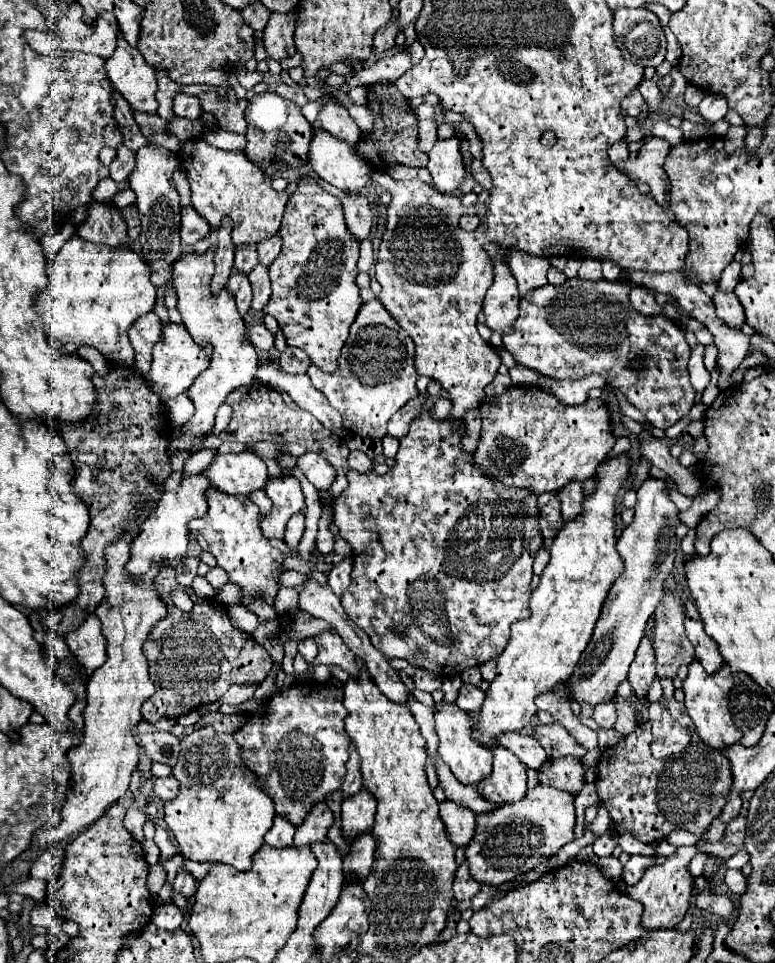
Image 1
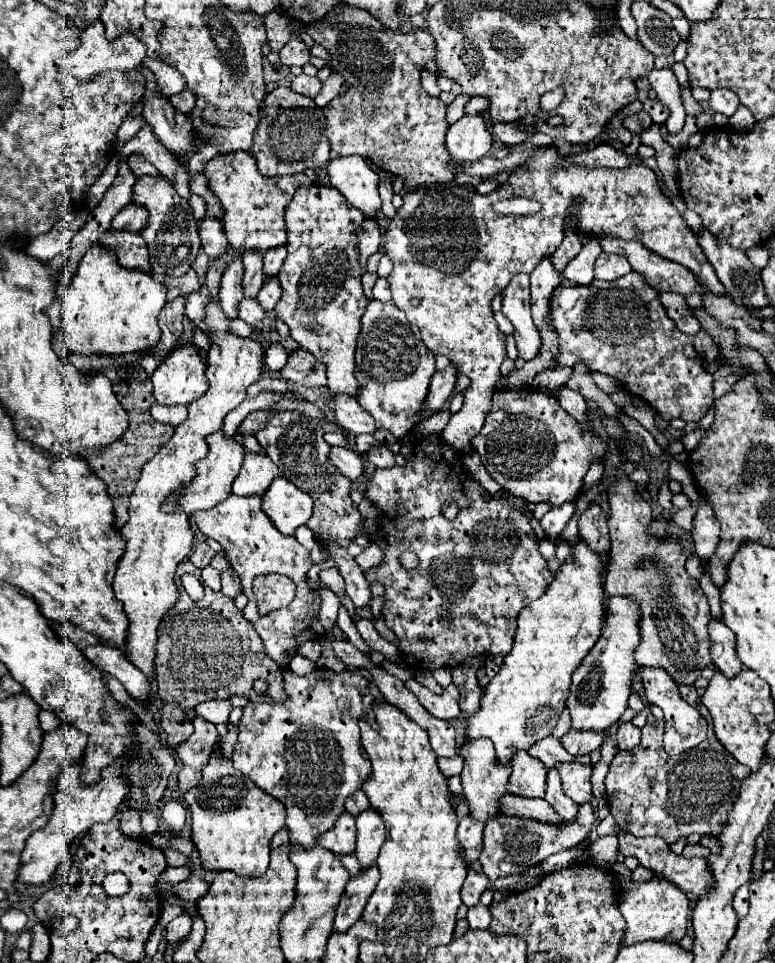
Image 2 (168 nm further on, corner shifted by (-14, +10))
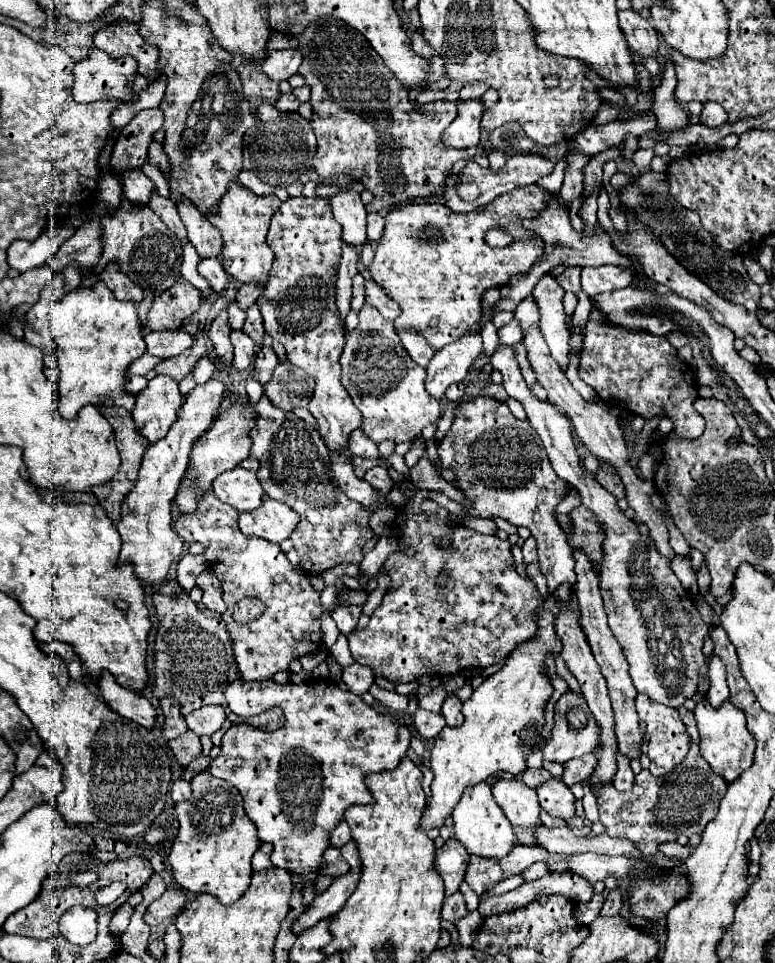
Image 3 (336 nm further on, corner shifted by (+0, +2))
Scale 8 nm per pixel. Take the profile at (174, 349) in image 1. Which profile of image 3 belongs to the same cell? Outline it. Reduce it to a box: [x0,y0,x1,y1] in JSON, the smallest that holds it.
[131,374,183,444]

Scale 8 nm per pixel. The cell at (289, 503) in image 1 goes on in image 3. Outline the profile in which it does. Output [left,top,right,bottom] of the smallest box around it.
[239,498,299,544]

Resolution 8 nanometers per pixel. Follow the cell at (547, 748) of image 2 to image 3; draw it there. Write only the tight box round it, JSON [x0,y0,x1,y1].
[521,768,551,788]

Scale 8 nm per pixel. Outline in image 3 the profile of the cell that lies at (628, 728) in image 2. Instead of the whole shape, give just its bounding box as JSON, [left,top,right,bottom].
[613,756,633,790]

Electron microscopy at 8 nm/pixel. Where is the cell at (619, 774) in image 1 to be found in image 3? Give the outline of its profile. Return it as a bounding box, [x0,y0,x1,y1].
[599,708,727,854]

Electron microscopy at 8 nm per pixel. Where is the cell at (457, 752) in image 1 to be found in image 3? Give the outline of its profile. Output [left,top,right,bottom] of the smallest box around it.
[453,782,517,858]

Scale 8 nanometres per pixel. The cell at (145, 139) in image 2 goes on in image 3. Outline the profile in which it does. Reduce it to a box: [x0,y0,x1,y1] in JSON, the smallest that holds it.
[147,192,187,242]

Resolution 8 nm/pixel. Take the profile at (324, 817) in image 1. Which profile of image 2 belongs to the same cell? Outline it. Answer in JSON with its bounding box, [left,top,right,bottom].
[317,810,355,854]

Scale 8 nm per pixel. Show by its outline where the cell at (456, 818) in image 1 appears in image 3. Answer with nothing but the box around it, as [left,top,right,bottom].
[435,838,469,896]

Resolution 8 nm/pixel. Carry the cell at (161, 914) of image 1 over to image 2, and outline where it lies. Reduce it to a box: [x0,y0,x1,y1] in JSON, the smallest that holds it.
[165,912,191,942]

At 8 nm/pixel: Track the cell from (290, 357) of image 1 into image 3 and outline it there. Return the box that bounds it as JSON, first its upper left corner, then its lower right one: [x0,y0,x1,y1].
[265,362,315,412]

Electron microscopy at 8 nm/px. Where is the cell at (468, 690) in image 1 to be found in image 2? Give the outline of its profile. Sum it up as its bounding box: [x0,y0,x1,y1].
[451,666,483,714]

